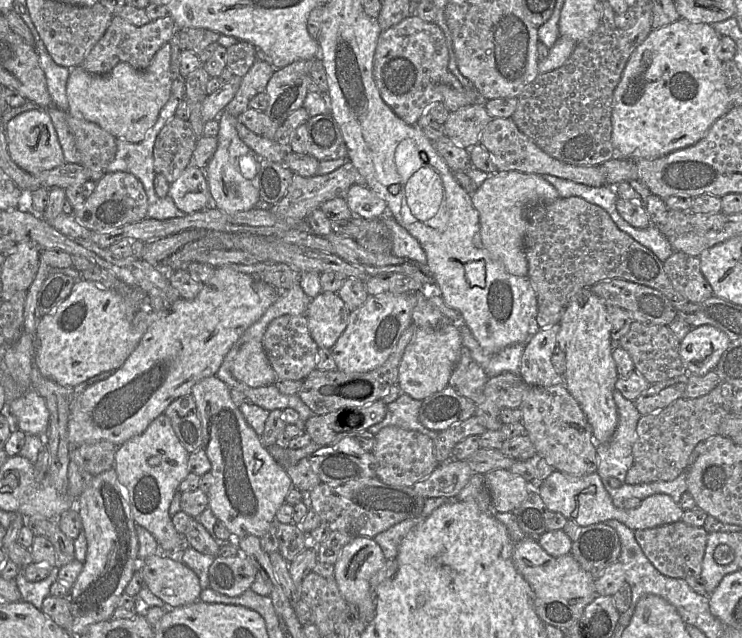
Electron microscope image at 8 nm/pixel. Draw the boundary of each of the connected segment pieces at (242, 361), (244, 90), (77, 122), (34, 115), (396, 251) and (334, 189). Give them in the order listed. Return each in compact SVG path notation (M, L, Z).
M262 340L242 344L232 364L235 379L250 387L275 384L278 380L264 350Z
M256 59L248 72L241 77L242 81L234 98L225 107L225 112L238 117L249 108L249 101L257 94L266 91L266 86L275 68L269 61Z
M66 112L66 121L74 136L76 149L83 165L89 172L90 180L97 182L107 173L107 166L115 159L117 139L99 125L74 117Z
M45 108L23 112L5 126L7 150L16 165L30 174L54 169L65 162L50 115Z
M385 214L384 220L392 238L392 255L408 258L421 264L427 263L426 253L419 241L402 227L392 216Z
M346 160L338 169L324 175L303 177L294 173L285 196L279 202L270 206L269 210L282 219L304 220L313 209L320 207L322 203L336 197L345 198L347 191L354 184L366 185L366 182L363 175L349 160Z

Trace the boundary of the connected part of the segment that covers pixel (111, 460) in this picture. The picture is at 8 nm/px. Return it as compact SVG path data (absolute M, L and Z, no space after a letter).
M102 440L95 443L85 443L76 449L70 445L70 459L93 476L110 469L115 469L115 453L118 446Z

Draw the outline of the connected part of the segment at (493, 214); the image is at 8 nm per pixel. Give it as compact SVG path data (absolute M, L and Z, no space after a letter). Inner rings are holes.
M519 171L490 174L471 195L480 223L479 231L473 239L474 245L485 249L493 259L503 265L508 273L521 277L527 276L528 264L523 242L528 209L540 203L552 202L559 197L558 191L538 174Z

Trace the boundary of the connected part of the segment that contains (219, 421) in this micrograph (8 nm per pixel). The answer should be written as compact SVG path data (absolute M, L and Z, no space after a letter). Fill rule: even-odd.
M215 375L197 382L191 393L194 397L198 416L202 425L203 446L210 462L213 483L208 492L208 505L217 519L227 529L240 538L245 535L263 537L271 523L276 519L276 513L286 501L286 496L293 487L286 470L270 455L261 437L247 423L238 406L230 395L230 388Z

